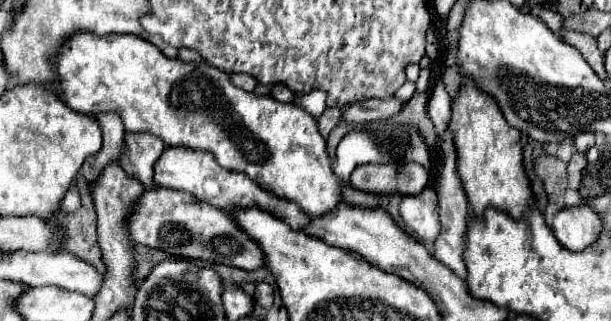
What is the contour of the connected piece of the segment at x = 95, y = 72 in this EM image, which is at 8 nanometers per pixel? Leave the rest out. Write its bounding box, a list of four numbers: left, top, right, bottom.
[55,32,341,216]

